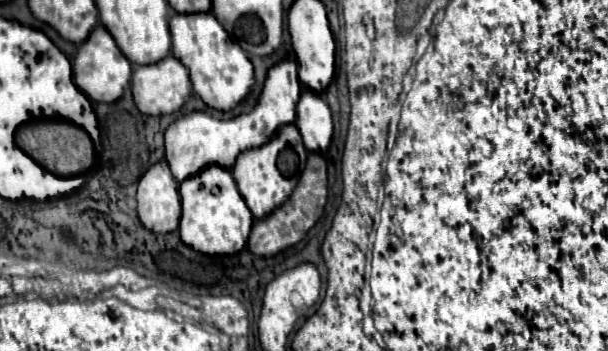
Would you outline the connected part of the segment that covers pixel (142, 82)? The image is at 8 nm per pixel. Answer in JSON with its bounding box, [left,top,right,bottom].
[131,55,191,115]

